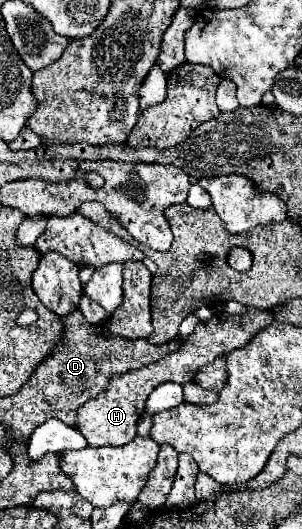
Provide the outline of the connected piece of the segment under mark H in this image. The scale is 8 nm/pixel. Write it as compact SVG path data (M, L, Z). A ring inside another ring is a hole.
M248 308L248 312L244 316L230 316L226 312L216 312L212 316L212 320L200 322L188 338L182 338L180 350L176 350L176 352L164 356L162 360L152 362L140 370L114 376L114 380L110 380L106 390L102 390L96 398L84 402L78 408L76 428L82 432L82 436L88 440L90 446L124 446L124 444L128 444L130 440L136 438L138 418L144 414L146 400L156 386L160 386L164 382L176 382L176 384L190 382L194 378L194 374L200 370L200 366L212 362L220 354L228 354L236 348L242 348L258 332L268 328L268 324L272 324L272 322L274 322L274 314L268 310Z

